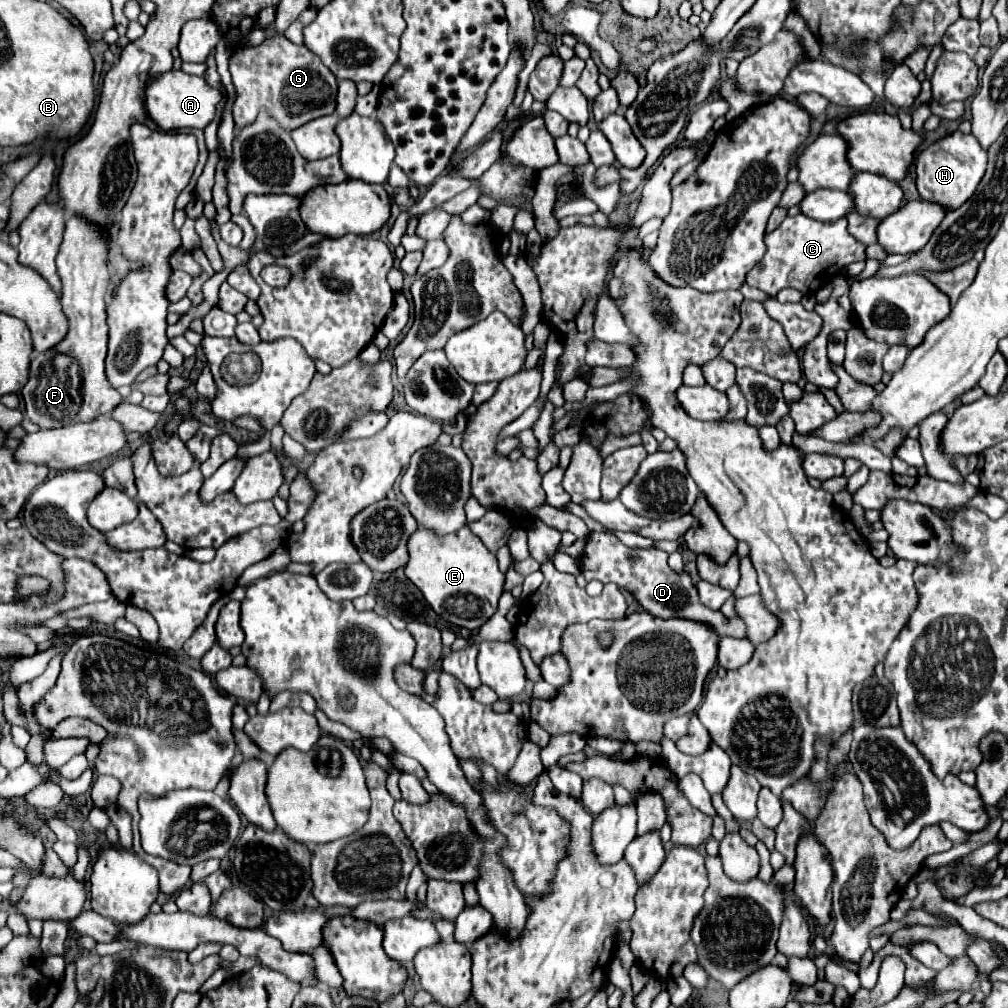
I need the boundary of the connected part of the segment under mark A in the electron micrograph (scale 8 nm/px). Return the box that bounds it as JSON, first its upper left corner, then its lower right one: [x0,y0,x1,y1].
[147,71,221,131]

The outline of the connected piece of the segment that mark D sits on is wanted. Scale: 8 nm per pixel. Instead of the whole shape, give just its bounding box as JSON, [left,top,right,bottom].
[579,533,745,637]

